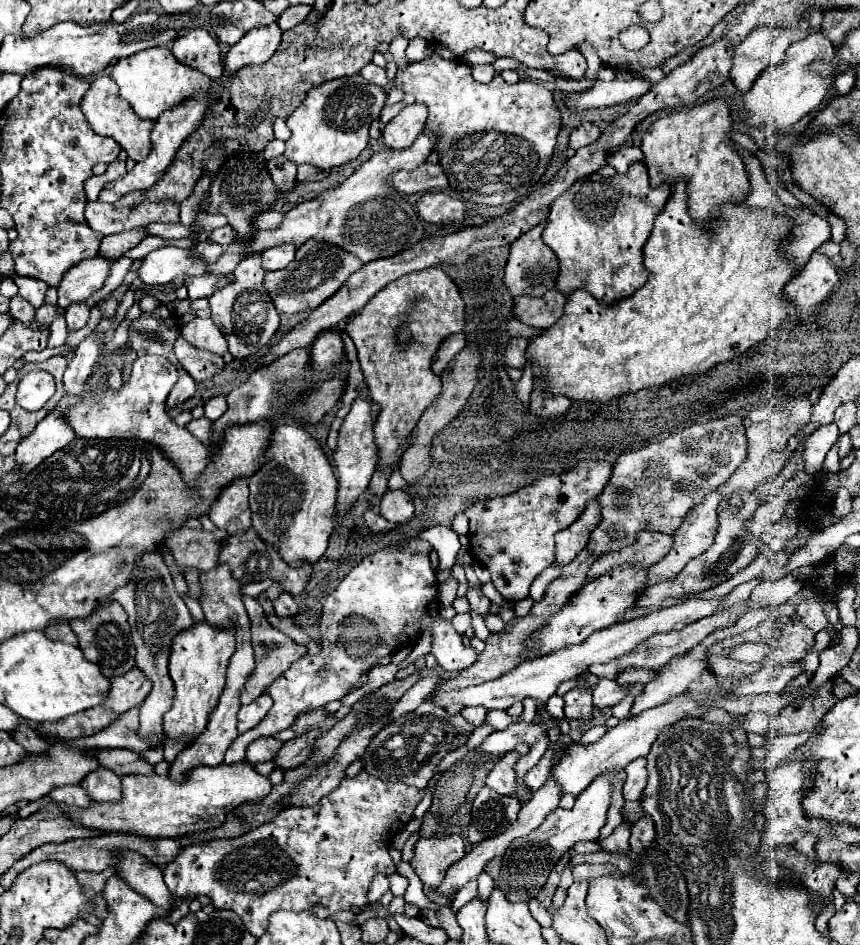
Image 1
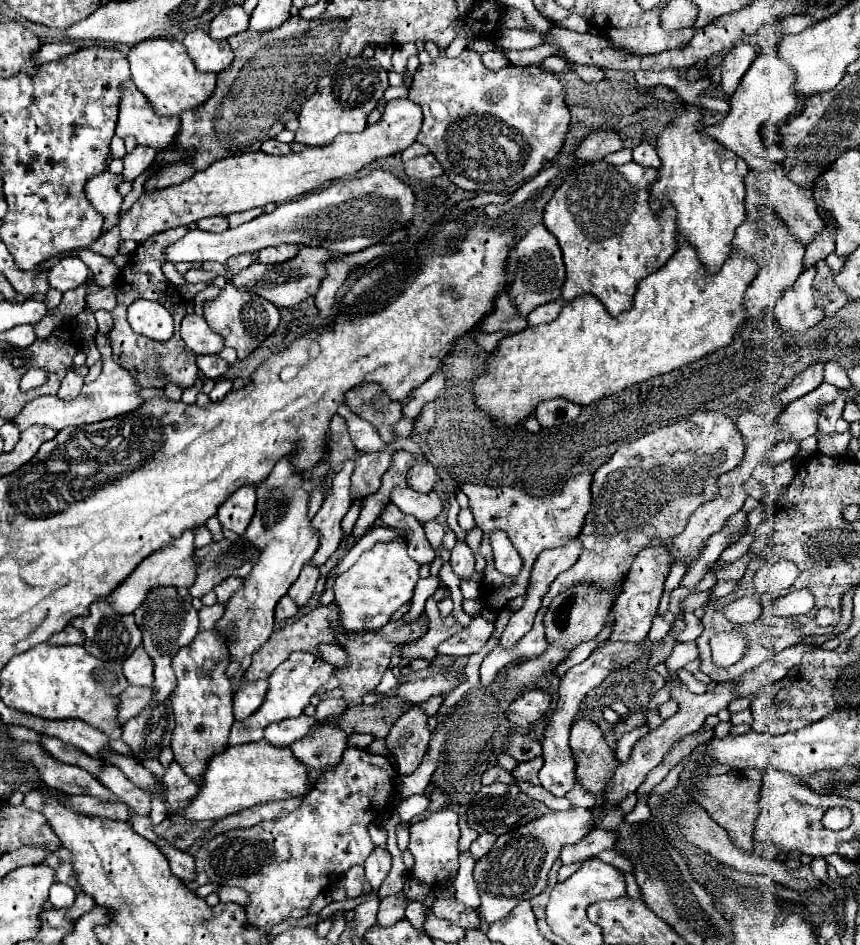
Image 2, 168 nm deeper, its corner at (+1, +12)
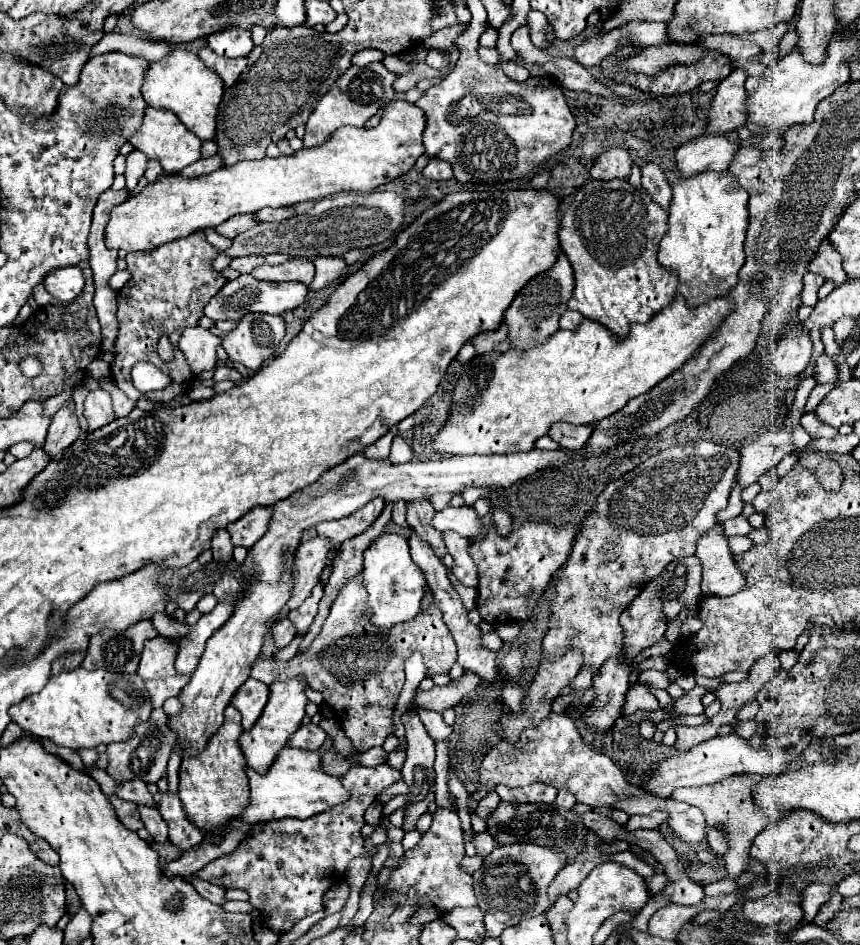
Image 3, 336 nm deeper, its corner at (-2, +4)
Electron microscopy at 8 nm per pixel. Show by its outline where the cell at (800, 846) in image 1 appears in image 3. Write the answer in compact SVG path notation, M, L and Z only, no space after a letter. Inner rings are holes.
M834 894L832 898L830 898L830 902L826 902L822 908L820 908L820 912L818 912L818 916L814 918L814 924L816 926L826 926L842 908L840 908L840 902L842 902L842 898L838 896L838 894Z

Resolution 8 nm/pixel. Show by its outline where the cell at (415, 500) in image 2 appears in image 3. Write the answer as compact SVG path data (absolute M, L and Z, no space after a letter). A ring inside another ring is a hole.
M460 506L460 508L444 508L442 512L436 512L432 518L432 526L440 532L454 530L466 540L476 540L484 536L486 526L482 518L476 514L472 506Z

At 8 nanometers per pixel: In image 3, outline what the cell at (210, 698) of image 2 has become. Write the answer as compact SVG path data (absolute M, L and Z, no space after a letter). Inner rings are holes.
M228 706L224 712L224 724L210 738L202 754L182 758L178 796L182 800L186 816L190 816L190 822L194 822L196 828L202 828L206 834L220 834L226 830L234 822L234 816L240 816L242 808L250 804L246 758L238 744L240 734L240 712L234 710L234 706Z

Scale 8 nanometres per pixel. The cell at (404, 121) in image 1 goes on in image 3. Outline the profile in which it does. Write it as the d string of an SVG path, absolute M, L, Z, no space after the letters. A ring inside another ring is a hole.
M394 100L386 108L378 126L338 128L326 144L302 148L290 156L280 154L276 158L266 156L254 162L238 162L236 166L224 166L198 178L162 174L140 194L128 196L126 202L112 208L104 242L114 250L150 252L162 244L186 238L196 230L216 228L236 214L258 212L266 206L280 208L306 202L302 198L322 200L346 190L372 192L414 168L416 160L424 154L424 126L426 118L418 106L406 100Z

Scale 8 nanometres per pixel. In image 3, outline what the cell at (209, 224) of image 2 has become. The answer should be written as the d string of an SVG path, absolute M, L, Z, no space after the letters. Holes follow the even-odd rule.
M242 214L242 216L232 216L224 224L220 224L216 228L216 232L222 234L222 236L226 236L226 238L234 238L234 236L246 232L248 228L254 228L256 224L260 224L260 222L254 220L254 214Z

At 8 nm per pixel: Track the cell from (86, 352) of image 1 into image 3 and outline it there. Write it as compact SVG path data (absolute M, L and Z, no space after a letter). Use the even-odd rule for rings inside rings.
M60 408L56 416L52 418L52 424L48 428L48 436L42 444L42 450L50 456L50 460L62 460L62 454L74 440L80 436L78 418L68 408Z

